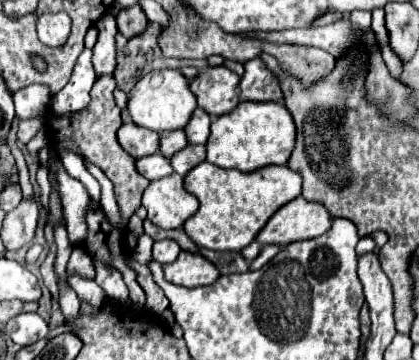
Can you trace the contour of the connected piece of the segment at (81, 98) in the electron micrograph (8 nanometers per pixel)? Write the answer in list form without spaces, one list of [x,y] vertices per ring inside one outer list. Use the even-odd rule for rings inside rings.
[[[83,50],[79,62],[75,64],[69,84],[51,98],[49,102],[51,114],[69,114],[83,110],[91,102],[89,90],[93,82],[95,82],[95,72],[91,70],[91,50]]]

